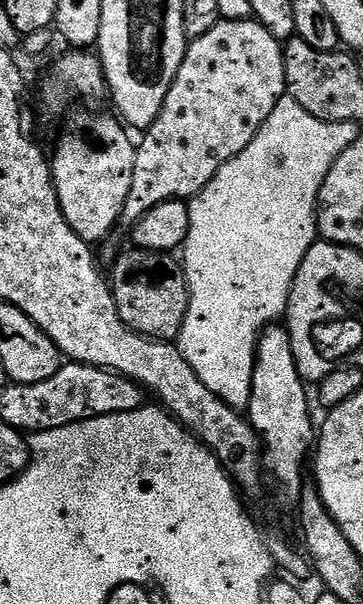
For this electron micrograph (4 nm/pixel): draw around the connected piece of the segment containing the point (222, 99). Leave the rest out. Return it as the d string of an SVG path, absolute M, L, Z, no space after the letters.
M254 18L249 20L220 19L219 24L213 26L213 30L209 30L209 34L201 34L201 38L190 41L187 45L185 58L181 62L181 70L177 70L177 78L173 78L173 86L165 98L165 106L161 110L161 114L153 122L153 126L142 133L143 141L140 139L135 149L133 186L129 186L129 198L125 198L122 223L134 226L146 212L153 210L153 206L161 206L161 202L170 200L190 201L192 196L205 190L205 186L215 177L217 170L221 170L221 166L225 166L225 162L229 162L229 158L241 154L241 150L245 150L249 146L249 142L253 142L257 130L261 130L265 118L269 118L269 114L273 114L273 106L277 106L277 102L285 95L286 91L283 44L277 38L273 38L273 34L269 34L269 30L265 30L265 26L261 26L258 20Z

